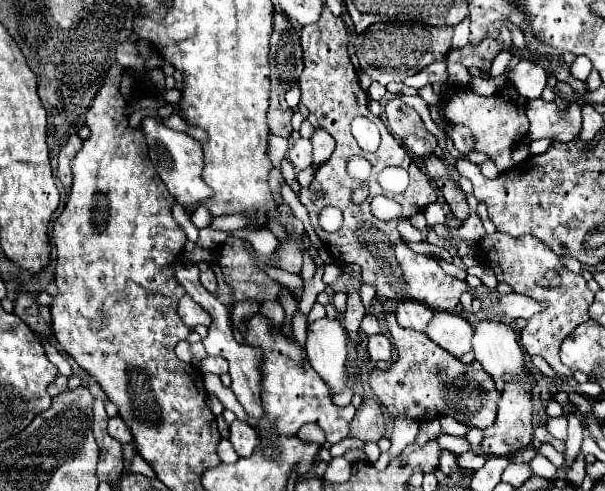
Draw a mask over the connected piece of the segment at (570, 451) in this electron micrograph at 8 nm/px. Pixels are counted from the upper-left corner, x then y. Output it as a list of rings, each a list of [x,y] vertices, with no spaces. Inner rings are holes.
[[[569,414],[566,417],[568,421],[568,436],[565,441],[565,463],[564,467],[571,467],[580,453],[583,442],[583,426],[576,415]]]

